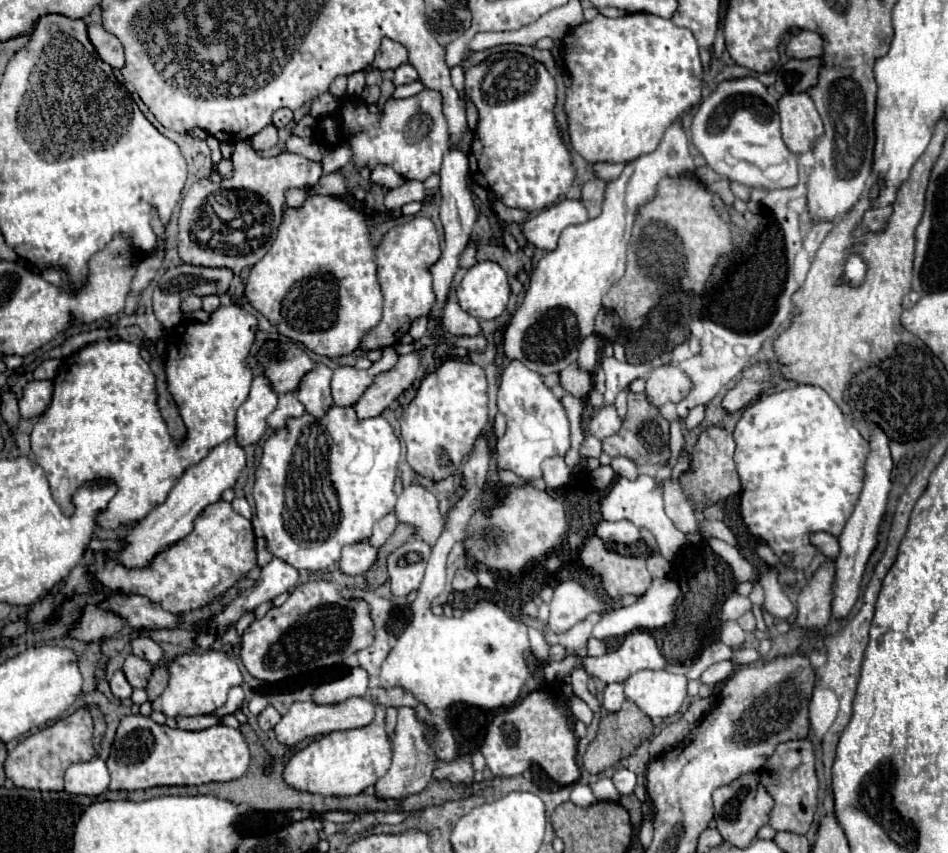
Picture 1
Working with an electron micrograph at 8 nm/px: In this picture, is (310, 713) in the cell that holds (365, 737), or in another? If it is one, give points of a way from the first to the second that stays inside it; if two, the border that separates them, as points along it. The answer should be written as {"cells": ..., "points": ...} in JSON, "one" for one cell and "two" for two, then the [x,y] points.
{"cells":"two","points":[[303,744],[309,739],[314,739],[330,732],[366,727],[366,724],[370,724],[375,716],[374,702]]}

